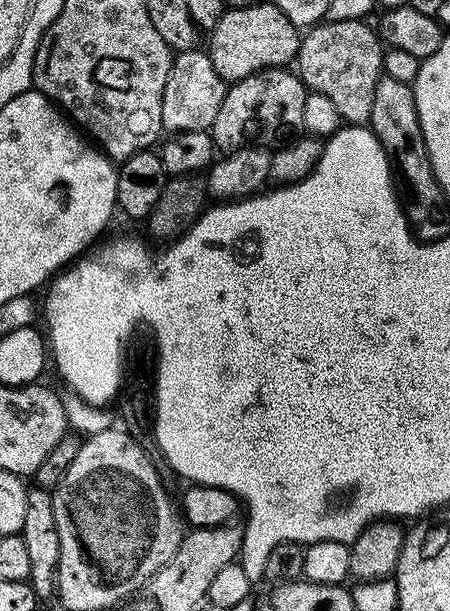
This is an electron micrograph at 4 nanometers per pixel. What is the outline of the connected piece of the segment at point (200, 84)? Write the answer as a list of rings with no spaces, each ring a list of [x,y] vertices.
[[[193,49],[181,51],[173,58],[172,68],[166,77],[166,89],[162,93],[162,121],[164,131],[179,133],[181,131],[208,131],[222,109],[226,90],[226,81],[214,69],[207,50]]]

